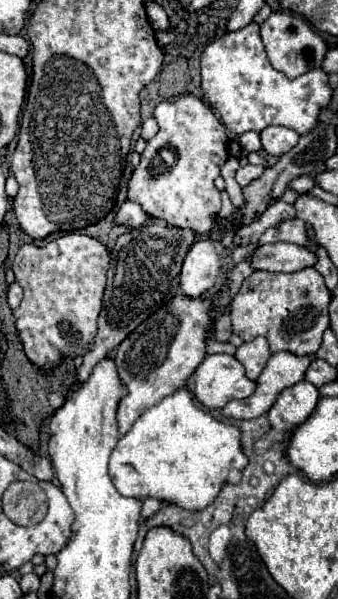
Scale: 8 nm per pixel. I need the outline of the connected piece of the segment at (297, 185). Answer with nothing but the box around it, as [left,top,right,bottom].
[288,175,316,193]

